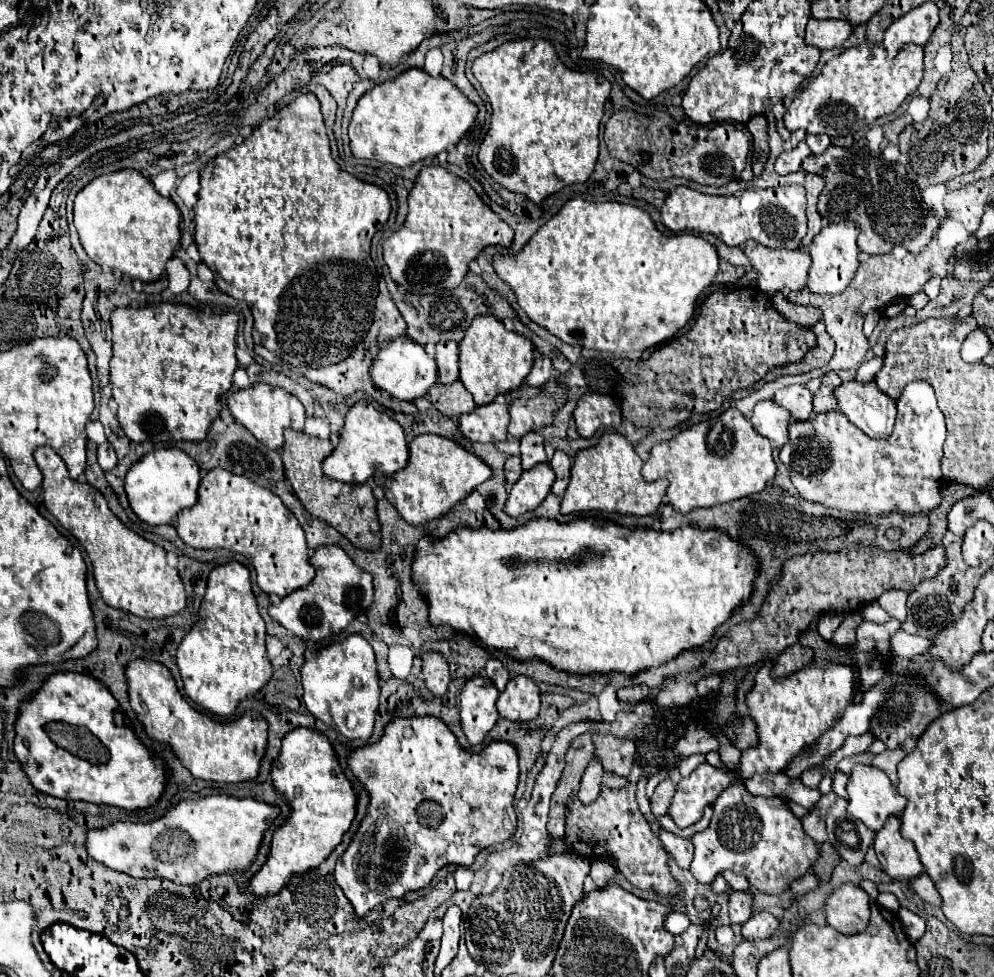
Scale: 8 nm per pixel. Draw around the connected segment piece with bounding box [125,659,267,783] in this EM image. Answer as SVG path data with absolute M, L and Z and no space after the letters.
M135 659L125 667L125 677L131 707L147 737L169 745L195 779L237 783L257 777L259 761L267 745L267 721L263 721L259 713L247 711L235 721L219 723L213 717L195 711L177 691L171 671L157 661Z

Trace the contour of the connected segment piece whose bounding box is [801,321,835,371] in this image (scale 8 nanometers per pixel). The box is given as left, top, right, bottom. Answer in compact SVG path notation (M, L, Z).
M821 321L815 323L811 331L817 335L817 347L811 353L807 353L807 357L801 359L801 367L803 367L801 371L811 371L811 369L827 365L827 361L833 357L833 351L835 351L835 341L833 337L829 337Z

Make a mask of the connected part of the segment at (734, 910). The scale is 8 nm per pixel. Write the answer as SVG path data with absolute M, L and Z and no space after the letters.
M731 891L729 893L729 917L733 923L743 925L753 913L753 893L751 891Z

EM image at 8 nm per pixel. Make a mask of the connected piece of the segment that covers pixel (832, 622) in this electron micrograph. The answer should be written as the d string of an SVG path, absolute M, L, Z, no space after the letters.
M831 613L831 615L827 615L827 617L821 617L821 621L819 621L819 625L817 625L819 635L821 635L823 639L831 641L831 637L833 637L833 633L837 631L837 627L841 625L841 621L843 621L843 615L839 615L839 613Z

